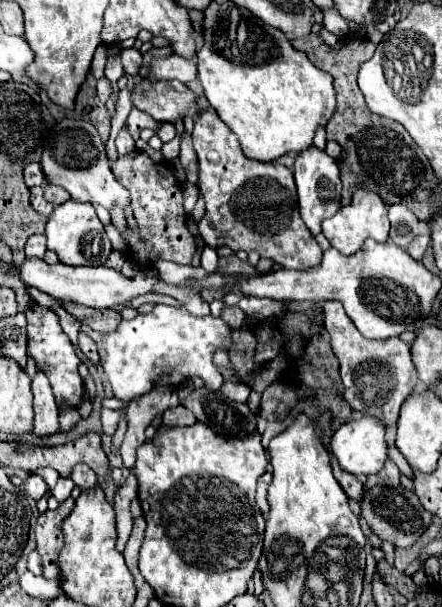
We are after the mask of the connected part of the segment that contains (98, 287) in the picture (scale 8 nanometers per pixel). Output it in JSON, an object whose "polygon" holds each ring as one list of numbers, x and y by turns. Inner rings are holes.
{"polygon":[[26,257,26,261,20,267,20,279,30,285,36,287,48,295,52,295,54,299,62,299,62,301,76,301,94,309,112,309,116,305,124,305,136,297,154,293,156,283,160,281,160,275,154,269,146,269,138,271,136,277,126,277,120,271,114,271,110,267,70,267,64,263,56,263,56,265,48,265,42,259,36,257]]}

